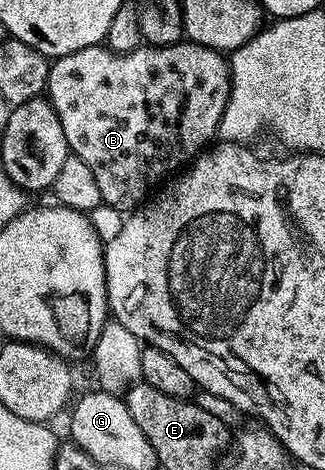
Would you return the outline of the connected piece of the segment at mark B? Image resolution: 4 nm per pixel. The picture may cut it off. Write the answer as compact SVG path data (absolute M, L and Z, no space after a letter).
M184 40L172 46L144 44L138 50L128 54L119 54L115 50L107 49L106 45L100 44L81 48L77 52L54 59L50 63L50 68L45 94L61 120L61 128L65 128L67 149L81 160L85 160L85 164L89 164L89 169L93 172L93 180L97 180L97 188L101 188L104 203L115 206L122 212L130 212L136 209L148 197L149 191L147 189L158 178L164 177L163 179L166 179L172 172L178 171L184 164L190 163L212 141L210 138L216 137L219 121L225 112L225 104L231 95L231 67L228 59L220 51L210 50L207 46L202 46L190 40Z

